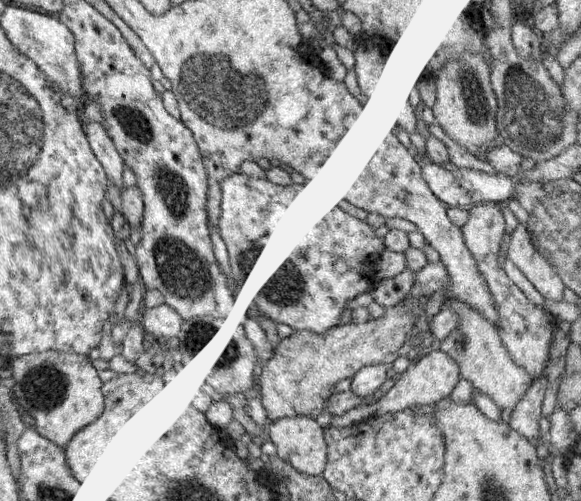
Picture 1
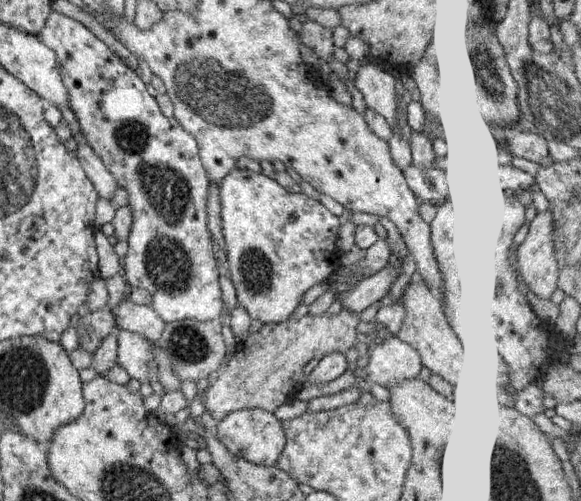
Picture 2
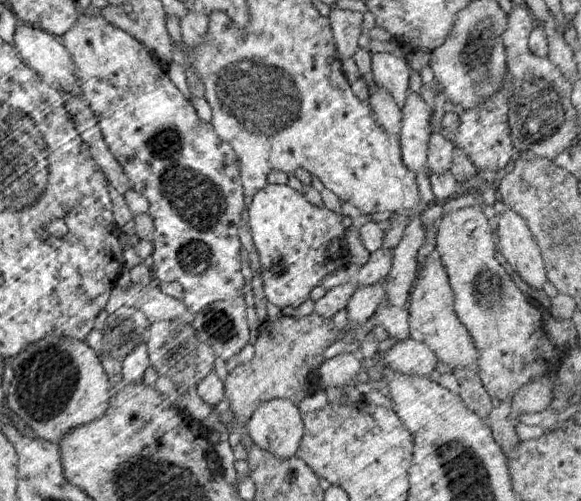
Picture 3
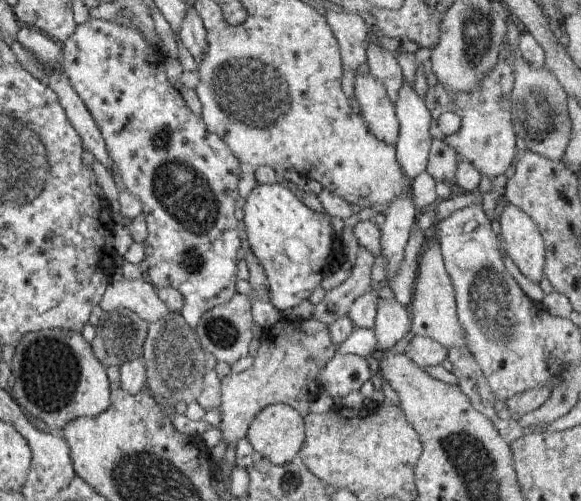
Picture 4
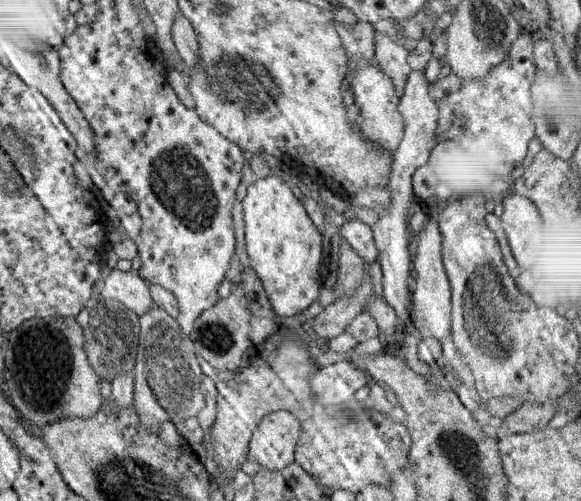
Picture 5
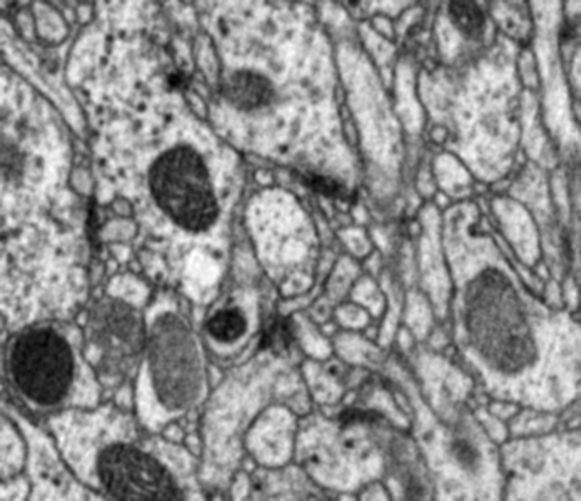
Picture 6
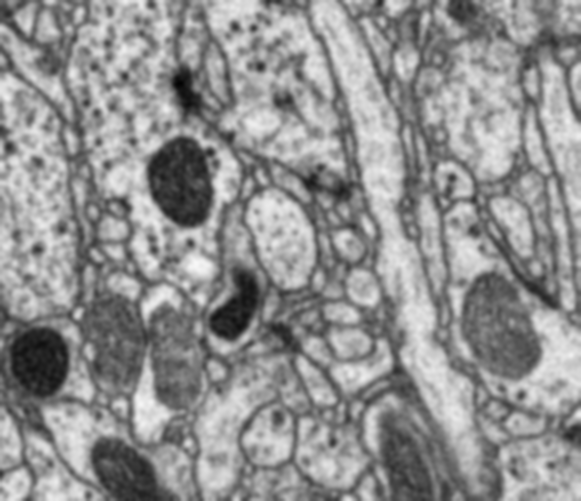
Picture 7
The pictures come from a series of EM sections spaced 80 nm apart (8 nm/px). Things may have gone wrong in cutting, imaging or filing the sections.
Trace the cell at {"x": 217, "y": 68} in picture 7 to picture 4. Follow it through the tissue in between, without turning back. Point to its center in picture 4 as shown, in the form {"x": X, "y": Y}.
{"x": 191, "y": 33}

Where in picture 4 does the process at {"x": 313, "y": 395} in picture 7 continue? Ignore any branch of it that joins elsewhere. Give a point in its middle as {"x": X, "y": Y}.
{"x": 342, "y": 374}

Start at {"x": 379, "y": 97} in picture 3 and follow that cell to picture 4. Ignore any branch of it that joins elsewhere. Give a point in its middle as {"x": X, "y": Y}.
{"x": 372, "y": 99}

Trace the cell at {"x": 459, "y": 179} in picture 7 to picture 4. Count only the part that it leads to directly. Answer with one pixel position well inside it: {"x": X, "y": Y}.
{"x": 442, "y": 163}

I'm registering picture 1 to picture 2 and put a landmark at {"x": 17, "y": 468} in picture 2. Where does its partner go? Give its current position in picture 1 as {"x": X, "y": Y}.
{"x": 31, "y": 461}

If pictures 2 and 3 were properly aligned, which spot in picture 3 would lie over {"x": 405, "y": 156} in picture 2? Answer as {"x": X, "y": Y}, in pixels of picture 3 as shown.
{"x": 416, "y": 148}

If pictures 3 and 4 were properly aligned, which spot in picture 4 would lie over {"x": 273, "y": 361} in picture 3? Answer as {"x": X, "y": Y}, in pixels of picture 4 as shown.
{"x": 275, "y": 367}

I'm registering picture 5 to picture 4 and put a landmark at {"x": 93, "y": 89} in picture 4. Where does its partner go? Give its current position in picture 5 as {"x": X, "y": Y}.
{"x": 88, "y": 90}

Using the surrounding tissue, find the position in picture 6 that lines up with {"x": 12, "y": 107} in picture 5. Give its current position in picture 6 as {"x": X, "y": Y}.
{"x": 16, "y": 104}

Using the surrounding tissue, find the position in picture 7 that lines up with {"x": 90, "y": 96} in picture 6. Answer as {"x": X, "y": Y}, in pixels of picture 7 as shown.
{"x": 90, "y": 96}

